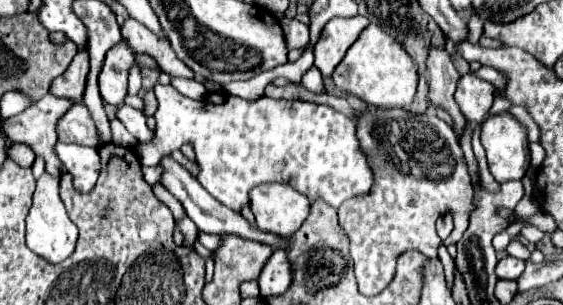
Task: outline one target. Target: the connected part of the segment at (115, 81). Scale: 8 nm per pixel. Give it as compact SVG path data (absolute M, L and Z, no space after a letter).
M120 41L106 53L102 71L98 75L100 95L110 105L122 105L126 97L126 81L128 81L128 67L134 63L134 51Z

